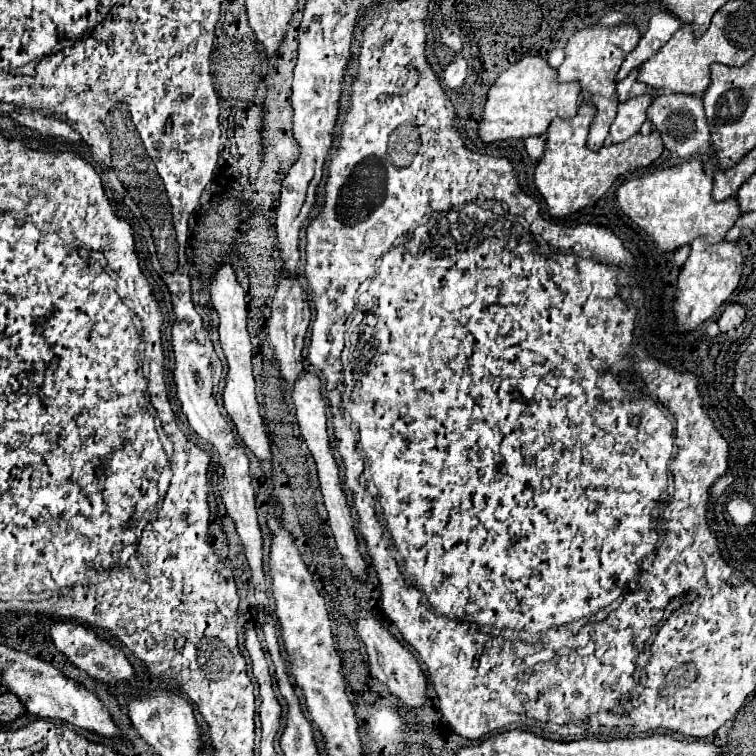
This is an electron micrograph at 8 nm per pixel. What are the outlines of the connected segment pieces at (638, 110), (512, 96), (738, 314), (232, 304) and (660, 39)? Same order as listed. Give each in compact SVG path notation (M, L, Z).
M643 94L643 96L635 96L627 102L619 104L619 112L615 122L611 124L611 142L623 142L629 136L637 134L643 126L643 122L647 120L647 108L653 102L651 94Z
M523 56L519 62L509 66L497 82L491 86L485 102L483 122L479 136L485 142L497 142L505 138L529 138L541 136L549 128L553 118L573 118L581 98L579 82L559 82L557 70L549 66L543 56Z
M727 304L721 318L719 318L719 328L721 332L729 332L731 328L737 328L745 320L745 310L741 304Z
M225 262L211 280L211 300L215 310L219 312L219 342L227 358L227 382L223 390L223 404L227 414L233 418L239 436L243 438L243 444L253 450L253 454L261 460L265 476L271 476L271 450L269 450L269 438L263 428L263 418L259 414L259 404L255 398L255 376L253 376L253 346L247 332L247 304L245 304L245 292L235 280L233 268L229 262Z
M659 10L651 20L649 20L649 30L643 34L643 38L639 40L637 48L625 58L621 70L617 72L617 80L623 80L633 68L637 68L639 64L643 64L645 60L649 60L651 56L655 56L661 46L683 26L683 20L677 18L673 12L667 10Z

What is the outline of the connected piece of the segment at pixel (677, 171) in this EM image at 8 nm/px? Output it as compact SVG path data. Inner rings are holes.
M687 160L679 166L655 170L645 176L629 178L619 190L617 200L623 212L655 240L661 250L677 250L679 246L691 244L697 236L705 236L709 242L725 238L727 230L741 216L737 196L723 202L713 200L713 178L705 174L699 160Z

